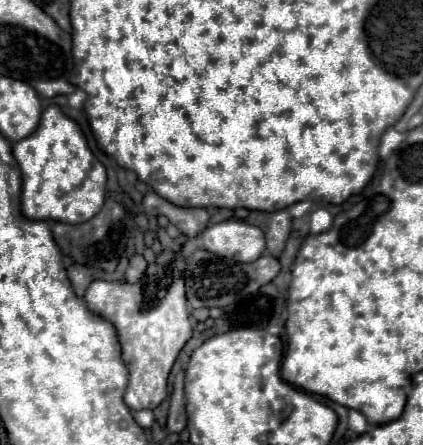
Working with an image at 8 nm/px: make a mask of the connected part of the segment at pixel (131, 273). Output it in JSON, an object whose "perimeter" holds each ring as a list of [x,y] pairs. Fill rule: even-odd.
{"perimeter":[[[134,254],[130,258],[130,266],[126,270],[126,280],[128,282],[136,282],[136,280],[140,280],[140,276],[144,276],[144,272],[146,272],[146,260],[144,260],[144,256]]]}

